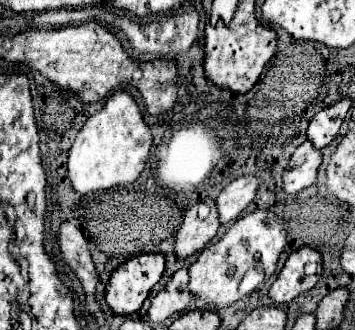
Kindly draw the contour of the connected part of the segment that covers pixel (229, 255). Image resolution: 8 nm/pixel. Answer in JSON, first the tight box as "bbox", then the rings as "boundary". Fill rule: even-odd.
{"bbox":[190,210,288,307],"boundary":[[[256,210],[240,219],[236,219],[230,229],[224,233],[224,237],[218,243],[208,245],[198,259],[190,267],[190,291],[194,297],[224,307],[230,305],[240,297],[238,285],[244,279],[244,275],[258,263],[262,263],[266,277],[270,277],[276,271],[276,263],[284,249],[288,247],[287,231],[283,222],[278,220],[270,210]]]}

